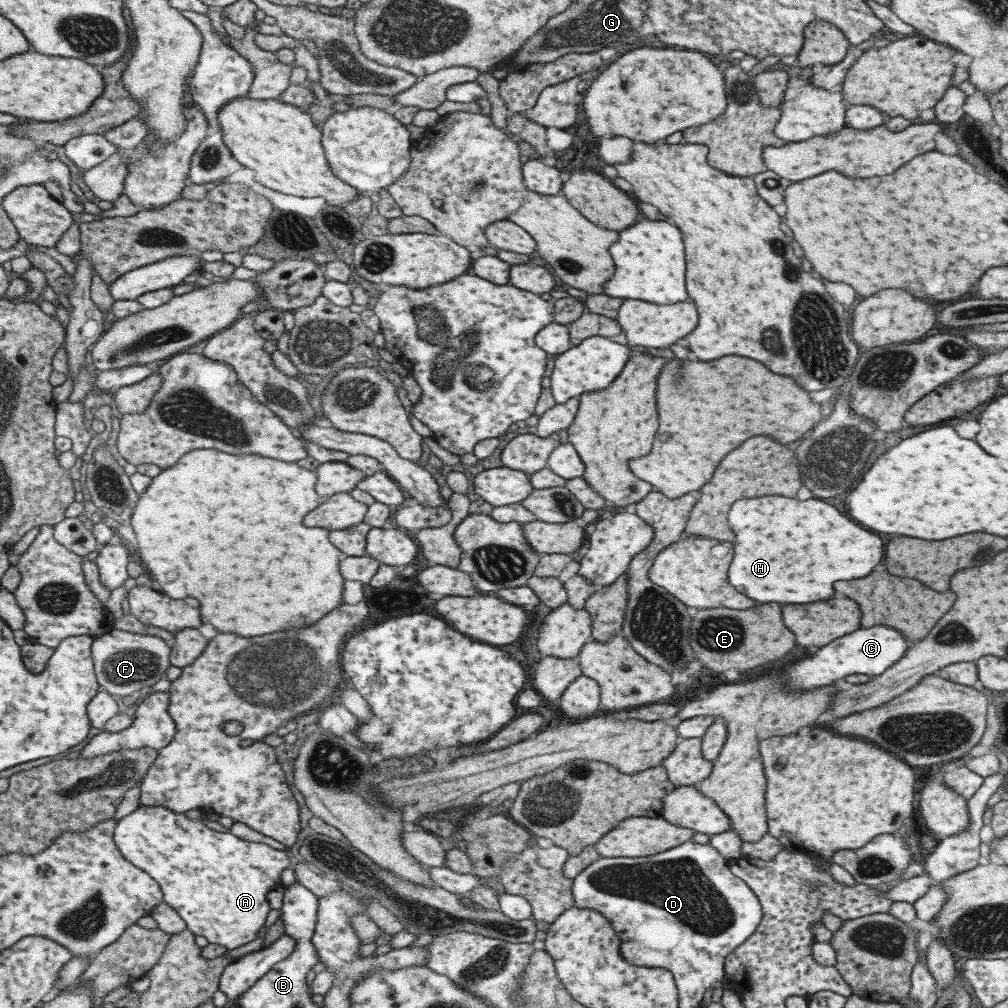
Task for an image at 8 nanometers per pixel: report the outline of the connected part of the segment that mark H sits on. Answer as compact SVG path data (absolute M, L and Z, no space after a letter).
M783 496L741 498L733 502L727 514L733 530L733 560L727 572L729 584L757 602L783 602L783 604L807 604L815 600L827 600L833 596L835 580L863 578L873 570L883 556L883 544L879 536L869 534L849 522L833 506L821 500L795 500Z

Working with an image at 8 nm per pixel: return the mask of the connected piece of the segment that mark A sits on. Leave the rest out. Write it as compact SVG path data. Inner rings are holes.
M139 806L131 813L121 817L117 820L115 828L113 828L112 834L113 842L115 847L119 849L119 853L123 855L125 860L129 861L133 866L143 870L147 873L157 884L160 886L162 892L162 903L166 906L171 907L178 915L183 919L186 929L192 932L194 935L203 936L206 938L208 943L219 944L227 949L234 949L243 945L252 946L257 942L257 932L259 928L265 923L267 913L270 908L267 905L267 894L280 885L279 874L289 866L289 856L287 851L276 850L261 842L250 842L245 839L233 836L230 832L219 832L216 831L216 827L213 824L209 824L207 821L199 819L188 818L185 813L175 813L167 807L145 807Z

